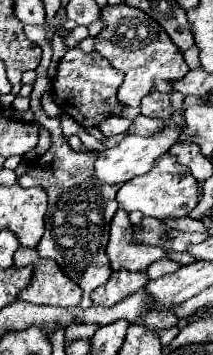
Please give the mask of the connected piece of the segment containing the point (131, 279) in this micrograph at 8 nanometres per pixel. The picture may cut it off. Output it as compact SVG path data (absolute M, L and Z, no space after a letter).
M117 270L111 272L111 278L103 286L99 286L99 290L91 292L91 300L95 306L113 306L121 298L127 298L127 294L141 290L147 282L149 278L145 272Z

